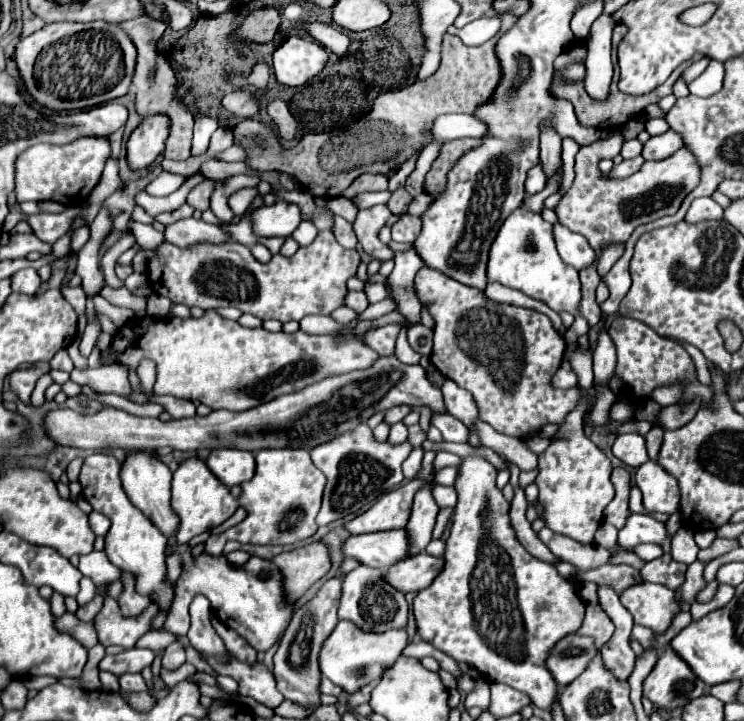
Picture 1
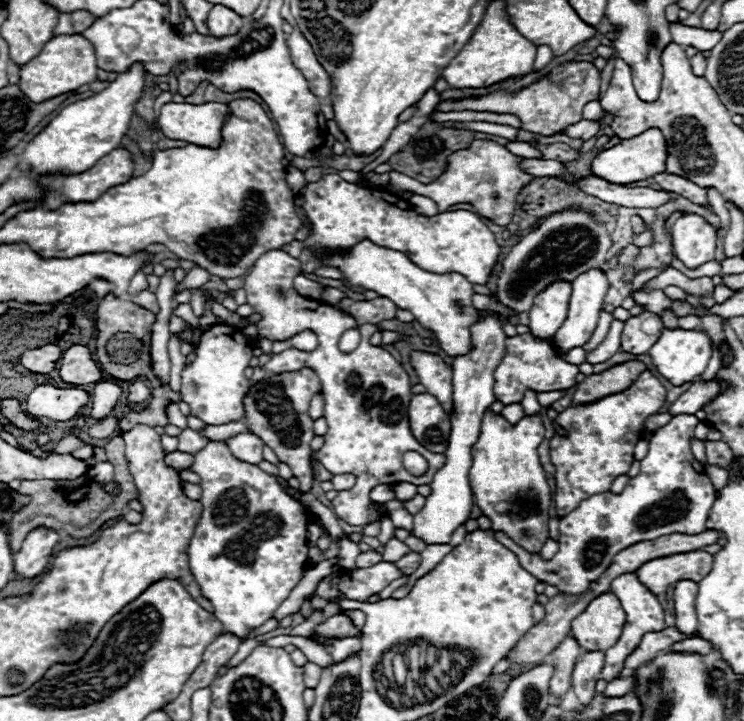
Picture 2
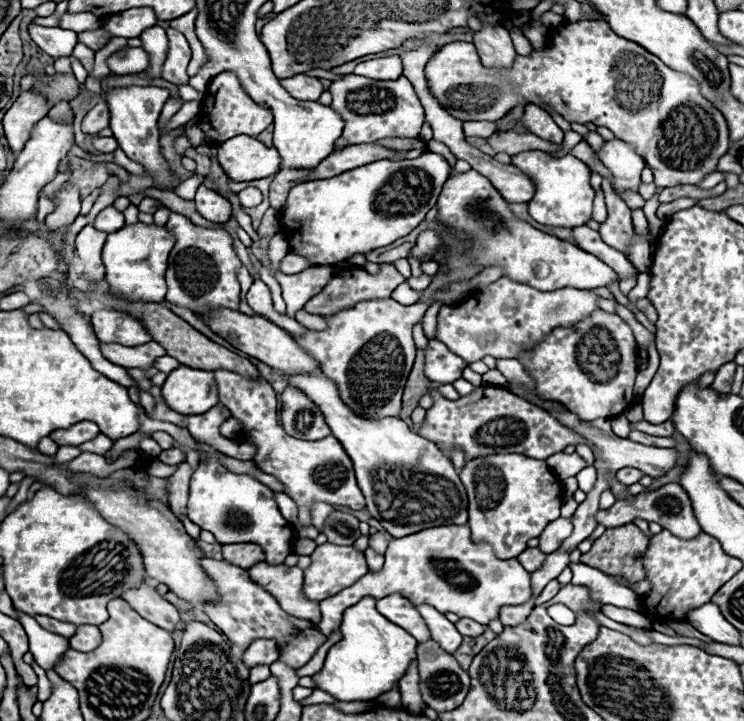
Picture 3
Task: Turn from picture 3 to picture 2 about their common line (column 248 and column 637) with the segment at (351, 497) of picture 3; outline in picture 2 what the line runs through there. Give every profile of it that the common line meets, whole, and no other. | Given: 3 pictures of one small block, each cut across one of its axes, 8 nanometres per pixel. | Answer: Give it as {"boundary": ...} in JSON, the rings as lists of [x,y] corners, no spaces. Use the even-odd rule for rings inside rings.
{"boundary":[[[644,370],[638,380],[624,392],[606,396],[586,406],[570,406],[558,414],[556,422],[566,430],[566,436],[552,440],[550,458],[556,468],[556,514],[570,514],[582,500],[608,492],[614,478],[628,474],[634,462],[634,446],[642,440],[644,420],[656,414],[666,402],[666,388]]]}

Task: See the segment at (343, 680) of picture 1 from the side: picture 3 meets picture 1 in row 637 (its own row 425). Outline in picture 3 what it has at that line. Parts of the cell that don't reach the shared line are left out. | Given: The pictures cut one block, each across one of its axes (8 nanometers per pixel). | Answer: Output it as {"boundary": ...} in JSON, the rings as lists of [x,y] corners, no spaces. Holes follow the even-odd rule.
{"boundary":[[[324,374],[286,376],[286,378],[292,380],[292,386],[304,390],[304,394],[308,394],[324,412],[324,418],[334,438],[344,446],[344,450],[354,462],[358,486],[366,498],[366,508],[370,516],[376,518],[386,532],[390,532],[394,538],[402,538],[434,526],[446,526],[446,524],[462,526],[468,522],[466,490],[452,466],[452,460],[446,458],[444,452],[434,442],[412,432],[400,418],[382,418],[382,422],[366,422],[364,418],[356,418],[356,414],[352,414],[352,410],[348,410],[344,402],[340,402],[340,396],[336,396],[336,384],[330,378],[324,378]]]}

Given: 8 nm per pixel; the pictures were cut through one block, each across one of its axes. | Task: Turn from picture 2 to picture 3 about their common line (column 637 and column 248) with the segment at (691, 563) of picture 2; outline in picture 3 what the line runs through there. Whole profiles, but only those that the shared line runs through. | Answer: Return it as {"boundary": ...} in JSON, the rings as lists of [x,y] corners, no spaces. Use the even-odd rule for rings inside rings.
{"boundary":[[[258,562],[248,570],[252,582],[264,586],[288,614],[296,614],[298,618],[308,618],[312,622],[320,622],[320,602],[308,600],[304,596],[304,572],[298,566],[270,566],[266,562]]]}

